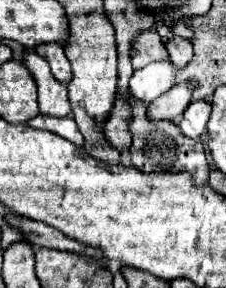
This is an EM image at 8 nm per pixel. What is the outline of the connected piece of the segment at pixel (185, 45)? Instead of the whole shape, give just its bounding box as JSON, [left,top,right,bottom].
[165,36,193,68]

